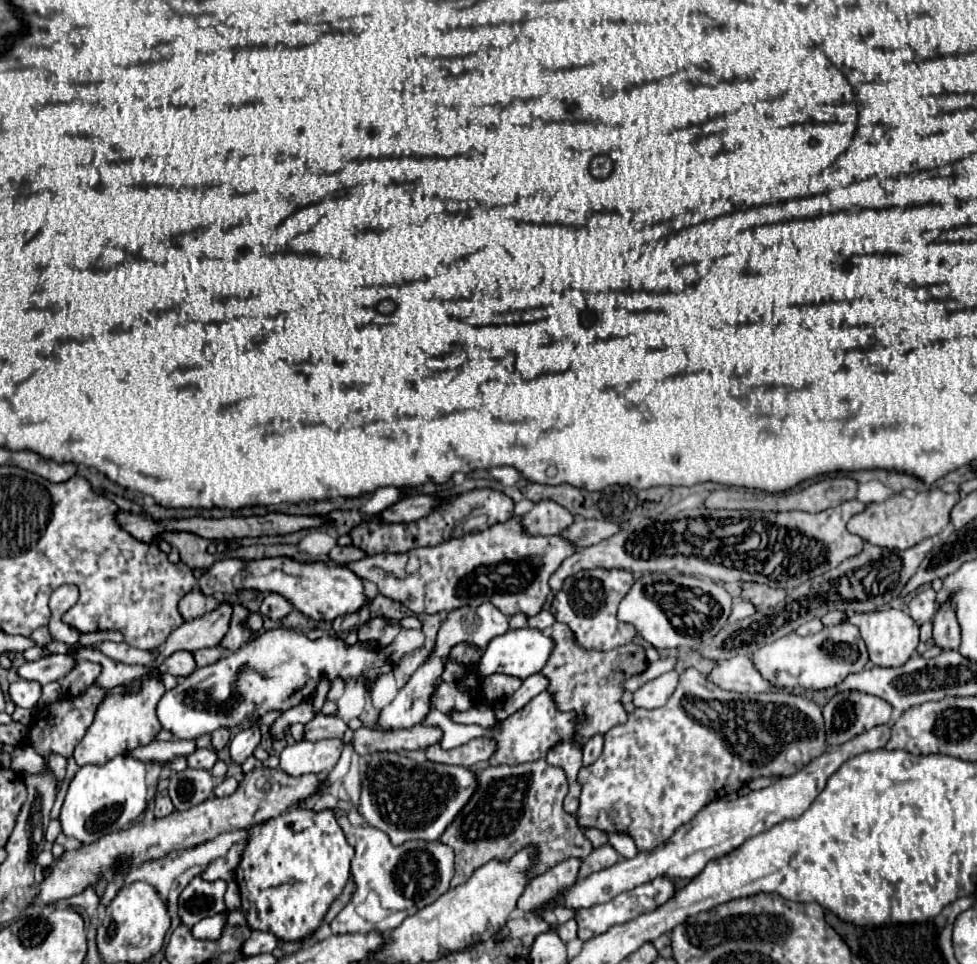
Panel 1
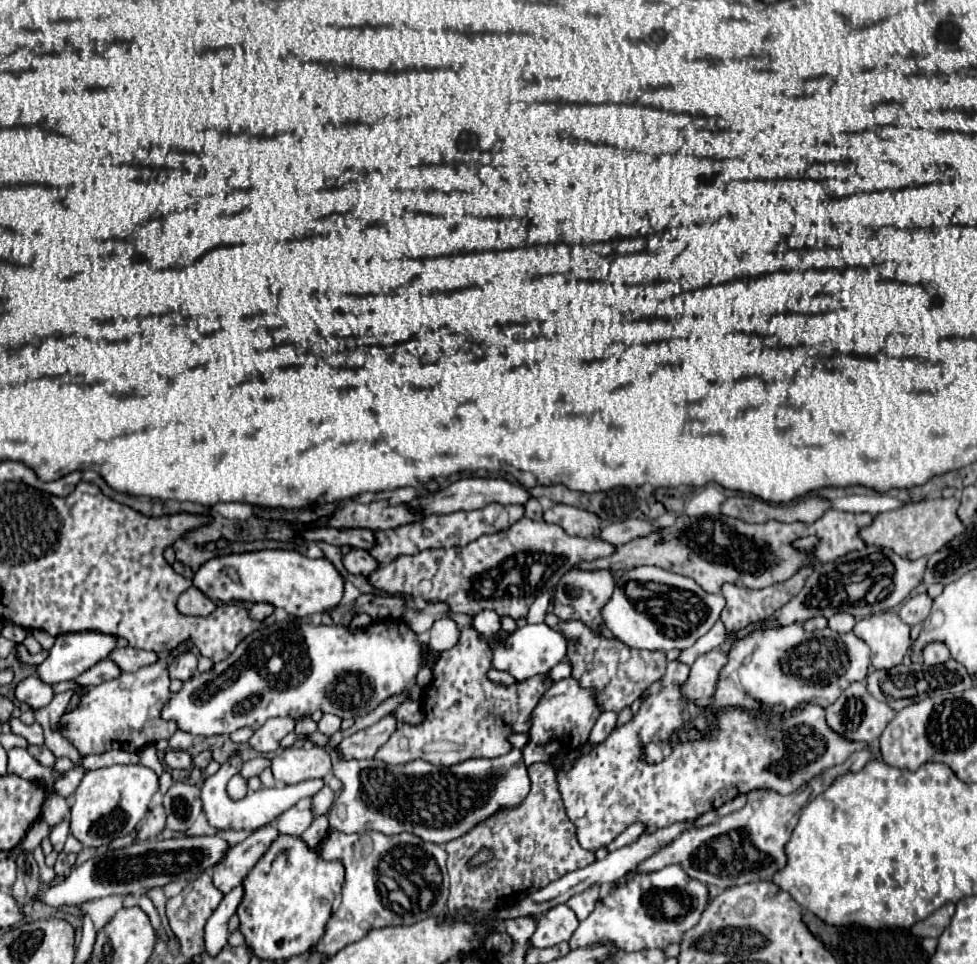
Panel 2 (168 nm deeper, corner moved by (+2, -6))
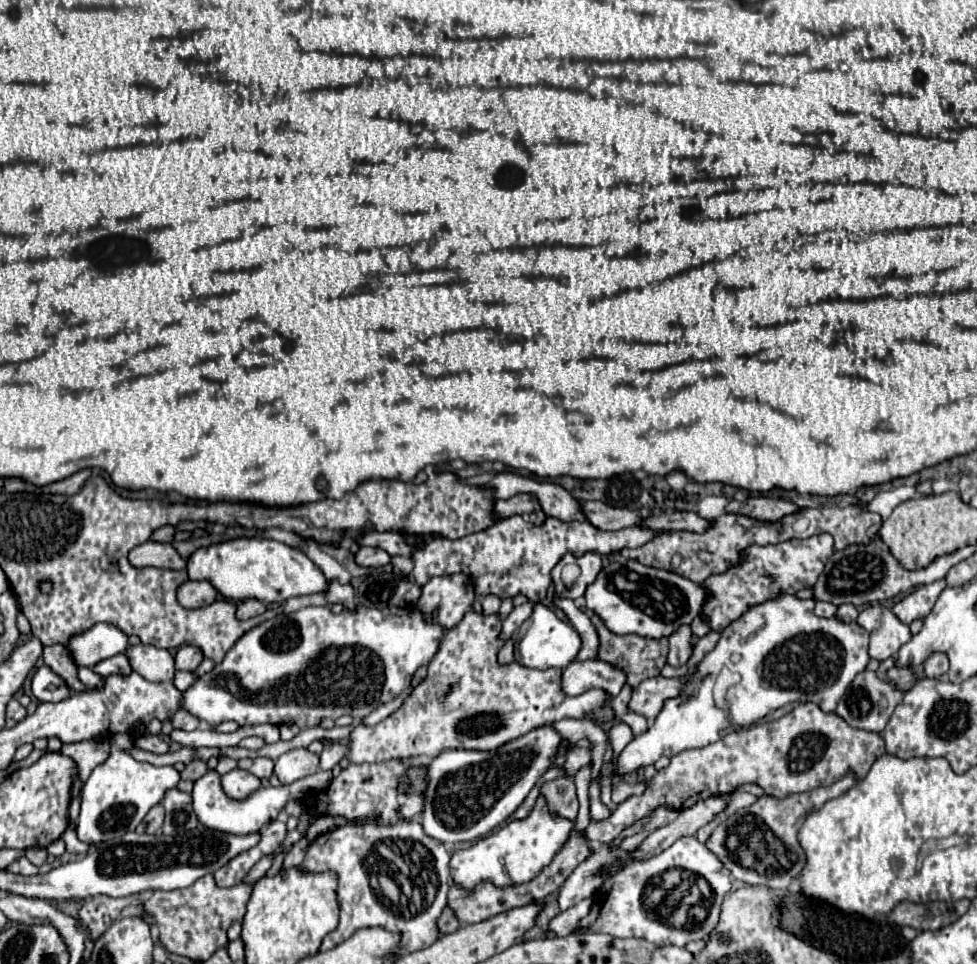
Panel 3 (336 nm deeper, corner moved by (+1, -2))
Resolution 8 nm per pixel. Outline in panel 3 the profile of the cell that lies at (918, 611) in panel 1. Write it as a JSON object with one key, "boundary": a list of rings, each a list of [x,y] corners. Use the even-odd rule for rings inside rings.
{"boundary":[[[938,579],[930,585],[922,585],[918,589],[914,589],[910,595],[906,595],[902,601],[898,601],[892,607],[894,615],[906,625],[910,625],[914,619],[924,619],[932,611],[934,603],[944,587],[946,587],[946,581]]]}

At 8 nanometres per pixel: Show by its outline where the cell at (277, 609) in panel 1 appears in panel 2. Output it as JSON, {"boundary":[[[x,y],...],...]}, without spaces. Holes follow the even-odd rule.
{"boundary":[[[255,603],[255,605],[251,607],[251,611],[249,611],[249,617],[251,617],[251,619],[257,619],[257,621],[263,621],[263,619],[269,617],[273,611],[275,611],[275,607],[269,605],[269,603]]]}

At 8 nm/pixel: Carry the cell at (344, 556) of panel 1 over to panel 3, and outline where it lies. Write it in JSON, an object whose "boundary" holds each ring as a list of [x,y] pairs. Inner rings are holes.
{"boundary":[[[360,547],[360,551],[356,553],[356,563],[364,567],[380,567],[386,565],[388,561],[390,555],[384,549],[376,549],[376,547]]]}

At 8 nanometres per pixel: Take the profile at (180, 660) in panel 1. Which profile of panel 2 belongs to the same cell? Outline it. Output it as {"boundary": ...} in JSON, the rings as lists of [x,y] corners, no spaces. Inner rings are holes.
{"boundary":[[[187,651],[183,655],[179,655],[171,665],[169,665],[169,677],[171,679],[179,679],[179,681],[187,681],[197,673],[197,657],[195,653]]]}

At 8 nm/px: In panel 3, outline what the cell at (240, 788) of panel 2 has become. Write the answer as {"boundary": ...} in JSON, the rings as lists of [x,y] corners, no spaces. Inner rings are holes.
{"boundary":[[[234,769],[222,775],[222,789],[230,799],[246,799],[250,793],[260,789],[260,779],[244,769]]]}

